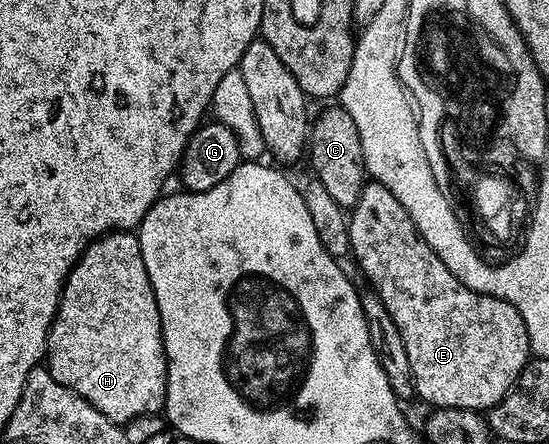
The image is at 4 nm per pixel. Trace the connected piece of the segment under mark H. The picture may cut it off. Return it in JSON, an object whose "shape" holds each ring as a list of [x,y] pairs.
{"shape":[[[117,230],[95,239],[69,272],[59,307],[47,337],[45,368],[77,396],[81,396],[110,422],[126,424],[137,416],[160,413],[167,405],[167,353],[163,347],[161,316],[145,272],[138,233]]]}

